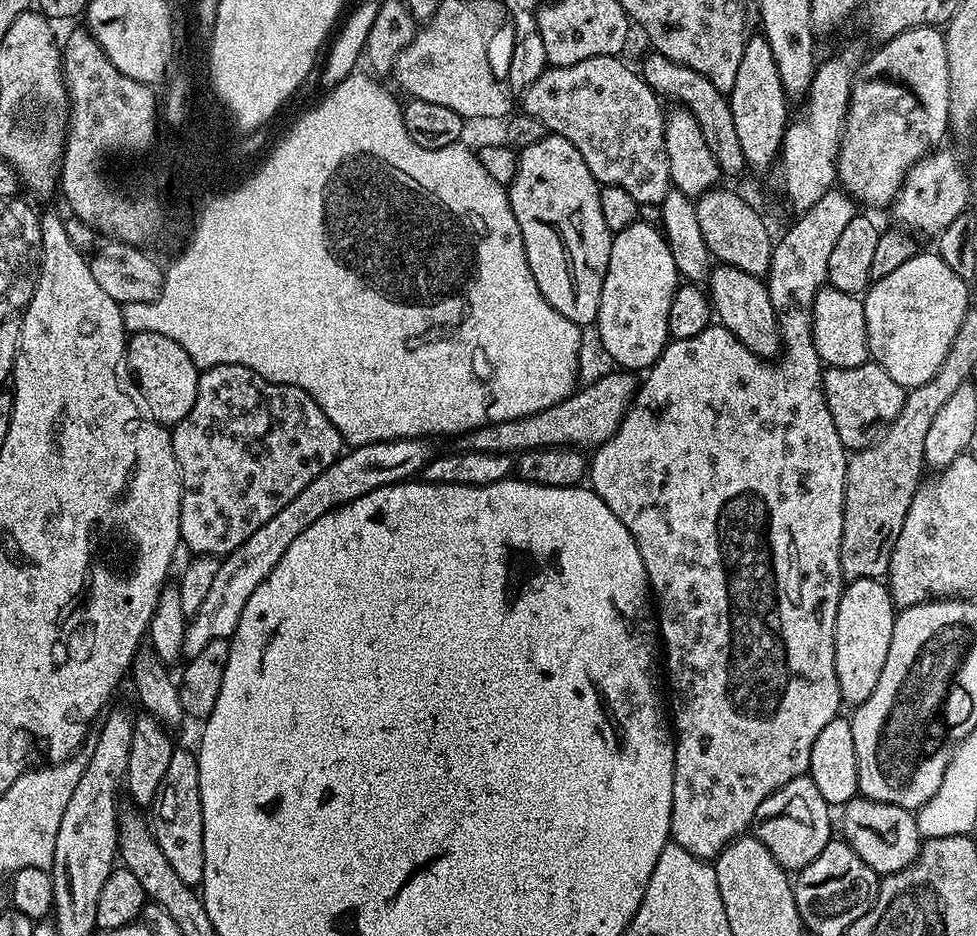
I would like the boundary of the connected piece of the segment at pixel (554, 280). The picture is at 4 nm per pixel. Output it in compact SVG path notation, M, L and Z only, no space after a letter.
M545 134L541 140L534 142L534 146L519 149L516 160L517 172L514 174L511 184L507 185L507 189L510 210L514 210L514 218L518 218L518 230L522 230L522 242L526 250L526 262L530 266L530 274L534 274L534 282L538 282L538 290L542 290L542 298L546 298L546 302L550 302L550 306L554 306L554 310L558 310L558 314L562 314L562 318L570 318L570 322L581 326L595 325L602 294L602 282L606 282L606 266L610 262L610 246L614 235L602 218L601 185L597 184L594 174L590 174L590 166L586 166L582 154L578 154L578 150L574 150L574 146L561 136Z

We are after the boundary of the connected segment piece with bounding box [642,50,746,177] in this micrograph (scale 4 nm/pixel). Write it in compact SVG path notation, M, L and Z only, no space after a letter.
M649 51L643 57L644 69L642 75L649 87L657 94L669 92L688 112L694 116L698 126L702 126L702 135L706 138L706 146L710 146L710 154L718 162L721 173L725 177L736 176L746 168L742 154L741 143L734 130L733 115L729 104L729 97L719 92L710 80L690 68L687 64L677 64L668 57L664 57L656 51Z

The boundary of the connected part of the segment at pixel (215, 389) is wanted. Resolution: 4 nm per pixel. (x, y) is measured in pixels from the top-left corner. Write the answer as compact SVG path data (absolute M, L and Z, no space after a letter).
M219 364L201 371L194 406L190 406L190 414L186 414L186 418L182 418L182 422L175 424L171 433L174 458L180 471L180 539L183 547L189 548L189 553L217 558L223 558L238 546L242 546L242 542L246 542L246 538L250 538L250 534L254 534L254 530L258 530L258 526L270 522L270 518L274 518L274 514L278 514L278 510L282 510L282 506L286 506L286 502L290 502L298 494L302 494L302 490L306 490L306 486L310 486L310 482L314 482L314 478L318 478L318 474L322 474L322 470L326 470L326 466L339 460L342 449L345 447L344 439L338 434L334 422L330 422L330 418L326 418L326 414L322 414L318 402L314 402L314 398L310 398L310 394L306 394L306 390L298 390L298 386L289 384L275 384L254 374L254 370L237 364Z

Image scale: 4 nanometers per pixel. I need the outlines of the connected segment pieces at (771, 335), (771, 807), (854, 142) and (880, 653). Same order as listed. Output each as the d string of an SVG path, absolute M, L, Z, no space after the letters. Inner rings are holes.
M717 263L708 273L706 291L712 302L712 310L719 327L730 330L742 346L746 346L755 356L776 358L781 355L780 327L776 321L776 311L772 305L772 295L768 293L768 285L759 276L751 276L729 264Z
M805 774L786 782L786 786L777 788L758 810L752 819L751 831L774 854L776 861L781 864L784 871L795 874L801 868L810 866L822 850L826 850L828 841L833 839L832 816L830 806L818 794L818 786L814 786L811 776Z
M939 27L911 28L892 40L883 41L872 57L863 61L852 81L848 113L844 119L844 133L836 159L836 179L839 187L854 199L857 205L887 209L896 199L898 190L913 166L937 147L947 132L948 123L948 63L946 42Z
M862 578L845 583L834 626L834 666L840 699L845 705L861 704L874 694L882 666L886 666L886 654L890 654L890 634L894 634L897 611L892 603L892 593L883 579Z

